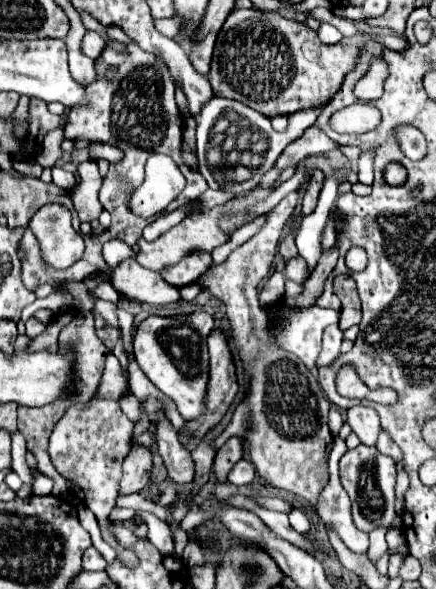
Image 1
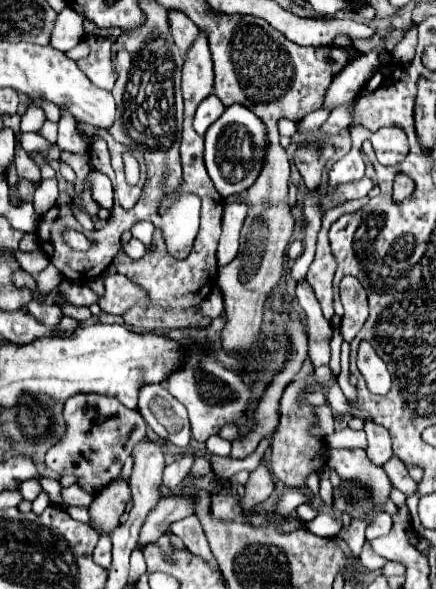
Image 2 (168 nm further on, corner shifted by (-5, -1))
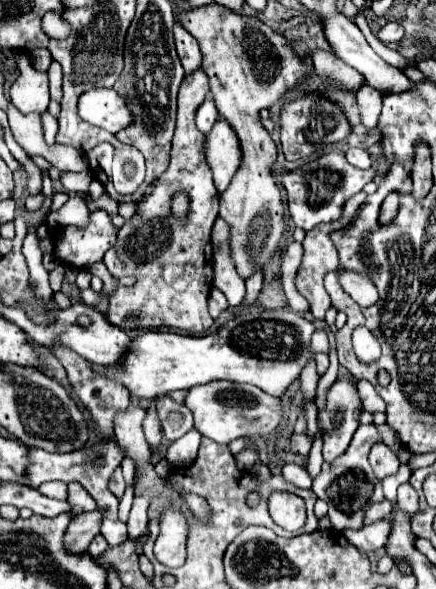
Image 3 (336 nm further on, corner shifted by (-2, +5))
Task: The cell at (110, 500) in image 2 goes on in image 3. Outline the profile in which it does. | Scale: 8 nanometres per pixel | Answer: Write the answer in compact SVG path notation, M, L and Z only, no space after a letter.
M99 507L95 511L89 511L89 513L79 513L69 523L67 533L65 533L67 549L79 551L79 553L87 551L93 537L99 535L99 531L101 531L101 519L103 519L103 513Z

